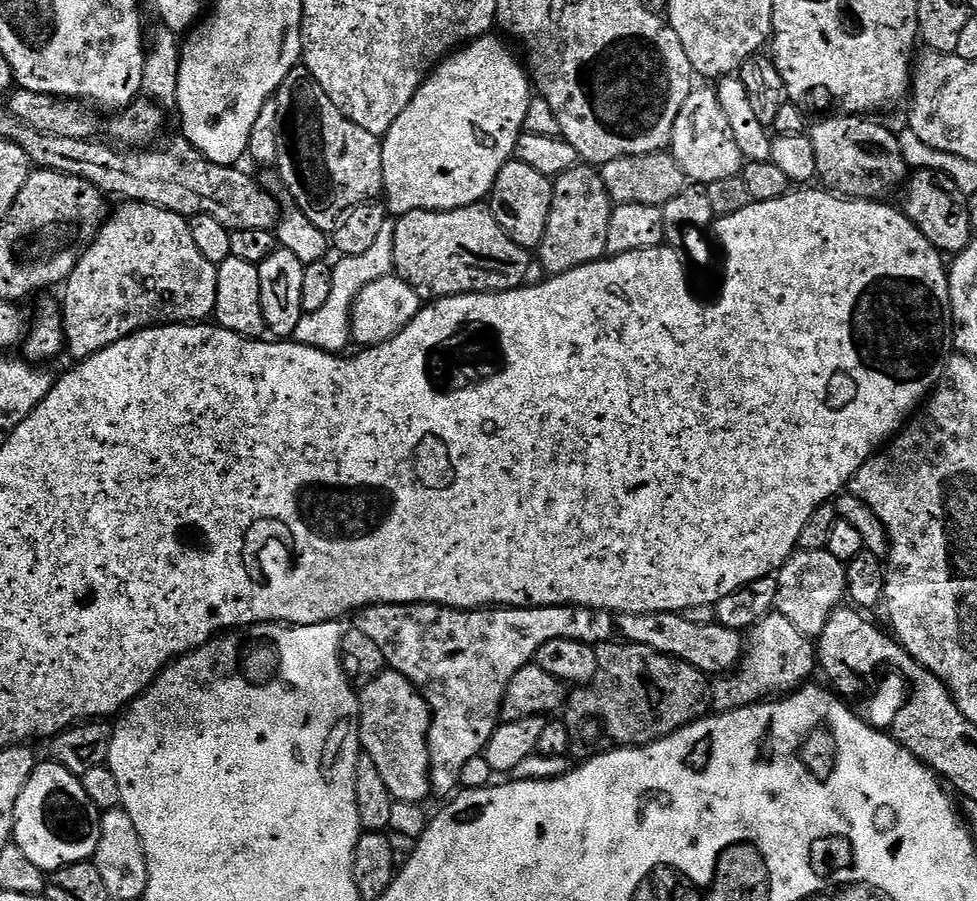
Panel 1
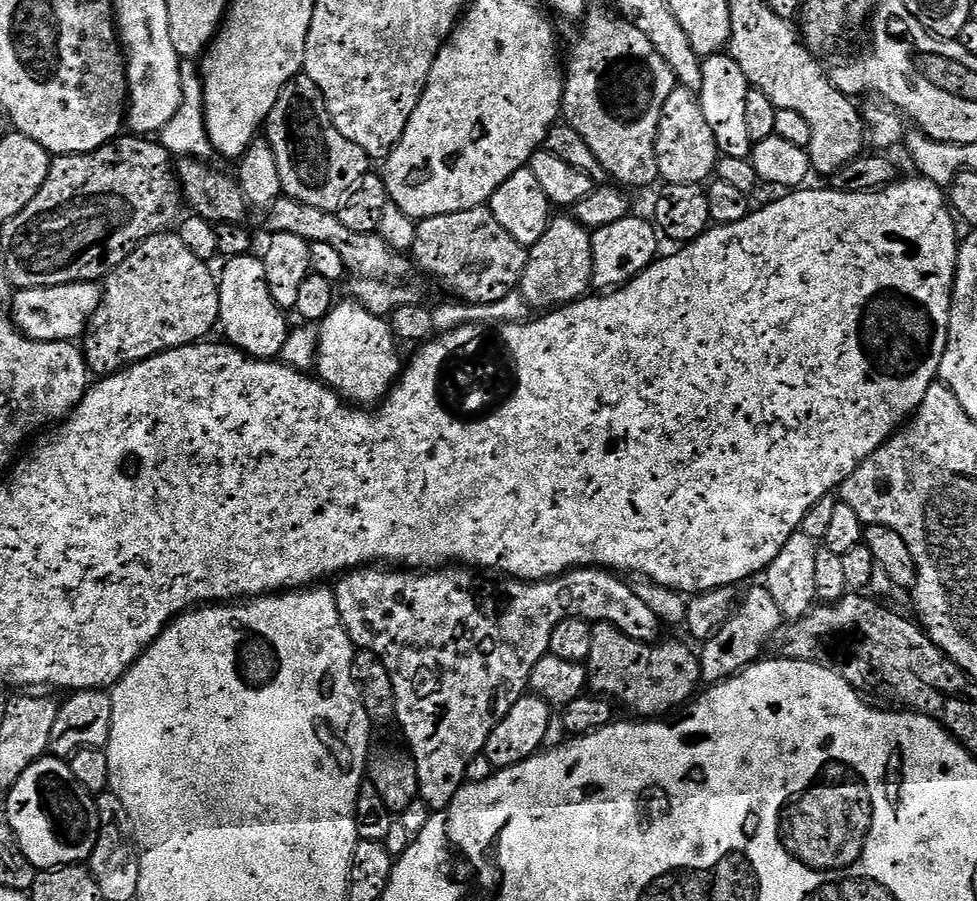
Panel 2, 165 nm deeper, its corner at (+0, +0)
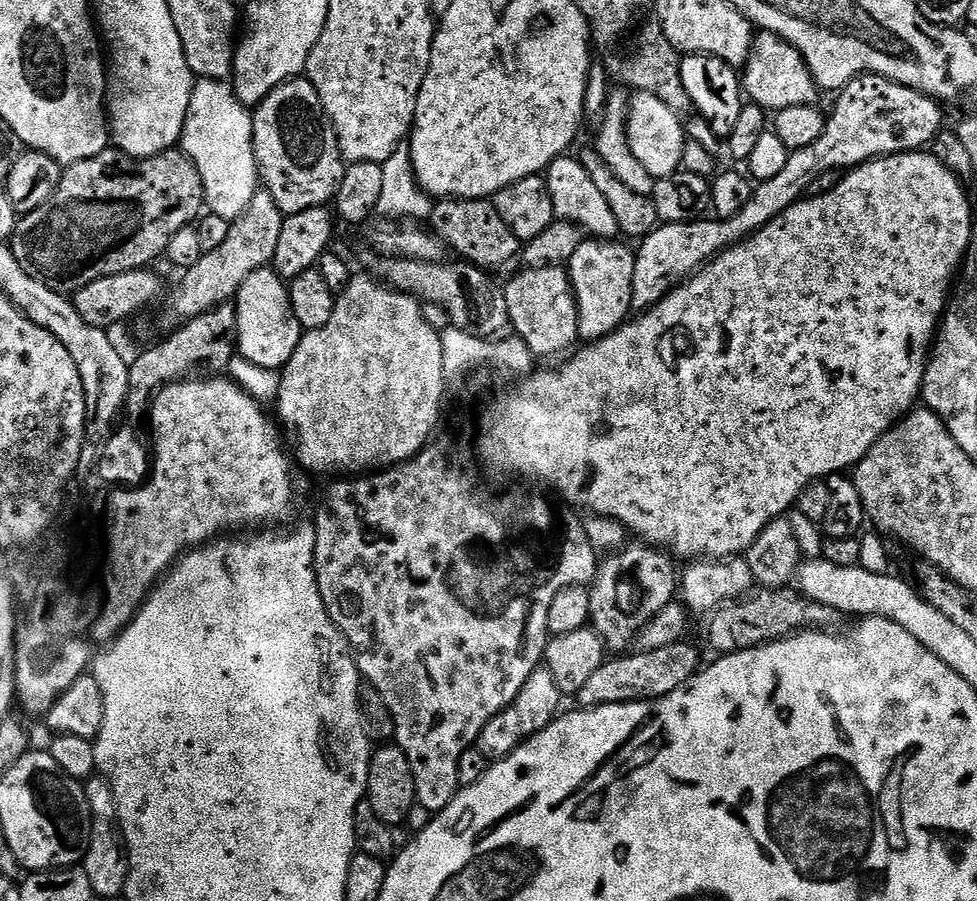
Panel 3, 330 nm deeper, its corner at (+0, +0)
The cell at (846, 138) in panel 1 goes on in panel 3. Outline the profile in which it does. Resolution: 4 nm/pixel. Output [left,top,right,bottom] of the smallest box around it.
[742,30,820,112]

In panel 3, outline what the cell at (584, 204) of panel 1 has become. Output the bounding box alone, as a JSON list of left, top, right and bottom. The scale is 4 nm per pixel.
[503,264,580,357]

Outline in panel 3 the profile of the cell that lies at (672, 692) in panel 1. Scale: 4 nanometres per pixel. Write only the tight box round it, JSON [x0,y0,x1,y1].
[590,542,678,654]

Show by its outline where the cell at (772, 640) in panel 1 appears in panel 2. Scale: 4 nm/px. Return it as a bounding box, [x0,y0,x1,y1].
[699,587,786,685]

